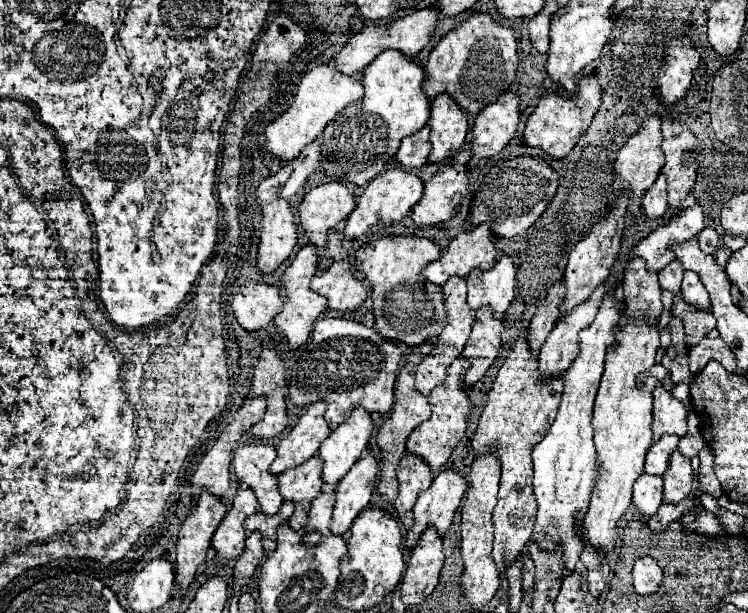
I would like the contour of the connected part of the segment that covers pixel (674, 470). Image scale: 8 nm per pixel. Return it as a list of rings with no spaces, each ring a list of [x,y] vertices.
[[[675,450],[673,456],[669,458],[669,468],[665,470],[663,480],[665,480],[663,500],[667,504],[677,504],[683,498],[687,498],[689,492],[693,490],[693,480],[695,480],[691,460],[683,456],[679,450]]]

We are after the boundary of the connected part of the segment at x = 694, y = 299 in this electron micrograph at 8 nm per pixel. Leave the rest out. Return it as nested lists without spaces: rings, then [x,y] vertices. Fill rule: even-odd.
[[[685,272],[683,284],[681,284],[681,294],[683,294],[683,300],[687,304],[709,312],[709,308],[711,308],[709,294],[705,292],[705,286],[701,284],[701,280],[699,280],[699,276],[695,272]]]

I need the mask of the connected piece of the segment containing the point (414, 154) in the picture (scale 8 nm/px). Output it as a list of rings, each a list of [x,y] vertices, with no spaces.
[[[429,126],[421,128],[419,132],[403,138],[401,148],[397,152],[397,160],[407,166],[407,168],[421,168],[427,164],[427,156],[429,156]]]

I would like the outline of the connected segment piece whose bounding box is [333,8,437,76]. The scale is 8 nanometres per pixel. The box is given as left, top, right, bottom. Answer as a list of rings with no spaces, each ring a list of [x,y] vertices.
[[[425,8],[425,10],[417,10],[393,24],[375,24],[375,26],[367,26],[363,28],[359,34],[351,36],[349,42],[343,46],[343,50],[333,56],[333,64],[335,68],[341,72],[341,74],[347,74],[347,76],[353,76],[353,74],[361,74],[363,68],[377,56],[381,54],[383,50],[397,50],[401,52],[403,56],[415,56],[419,54],[425,46],[427,46],[427,40],[431,38],[433,30],[435,30],[435,24],[437,24],[437,10],[433,8]]]

